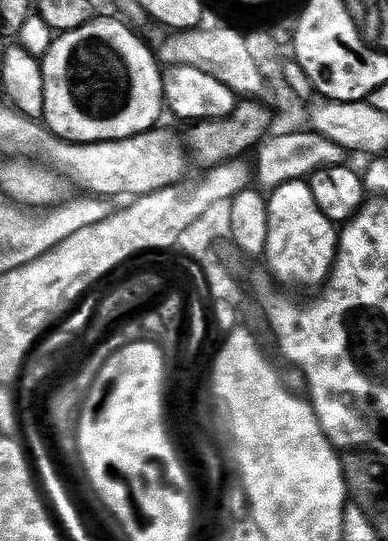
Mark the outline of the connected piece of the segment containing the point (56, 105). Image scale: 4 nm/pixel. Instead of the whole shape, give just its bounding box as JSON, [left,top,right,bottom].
[41,16,165,145]

